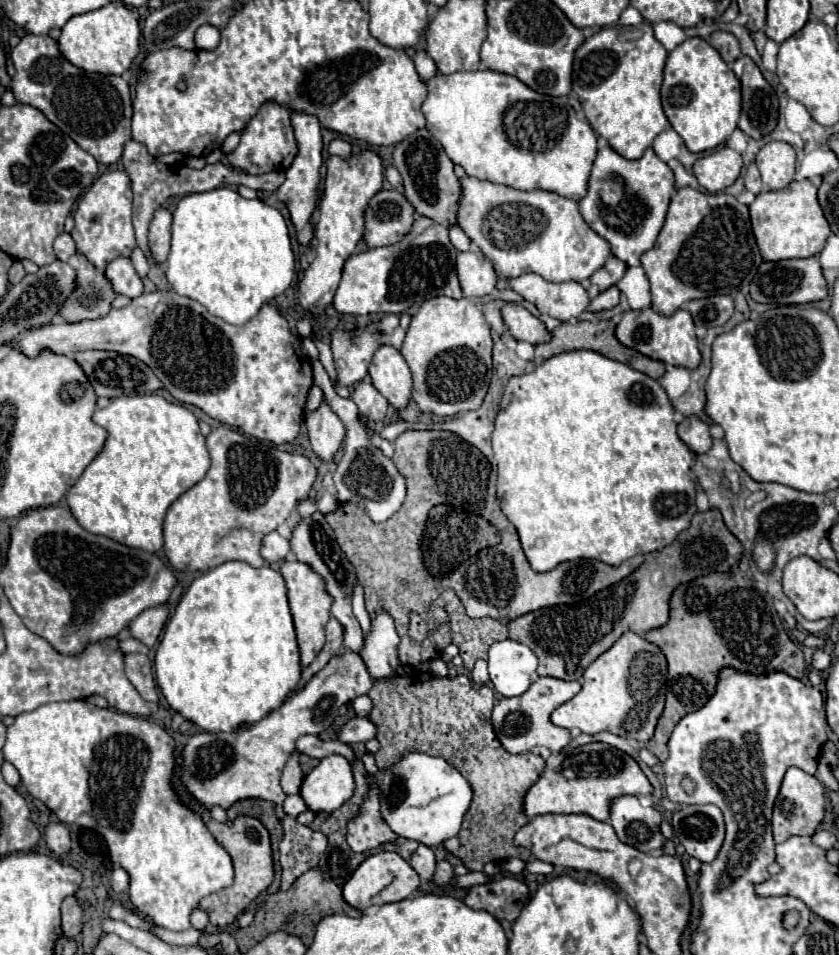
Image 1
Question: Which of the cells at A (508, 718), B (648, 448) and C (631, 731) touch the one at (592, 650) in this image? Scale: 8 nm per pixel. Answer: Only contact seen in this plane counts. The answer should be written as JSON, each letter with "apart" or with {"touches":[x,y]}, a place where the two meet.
{"A":{"touches":[558,678]},"B":{"touches":[674,538]},"C":{"touches":[609,648]}}

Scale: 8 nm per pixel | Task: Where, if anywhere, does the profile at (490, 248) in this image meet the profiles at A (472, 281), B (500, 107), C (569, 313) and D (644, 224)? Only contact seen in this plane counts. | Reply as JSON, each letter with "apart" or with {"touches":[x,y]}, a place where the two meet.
{"A":{"touches":[487,258]},"B":{"touches":[522,190]},"C":{"touches":[545,278]},"D":{"touches":[593,229]}}

